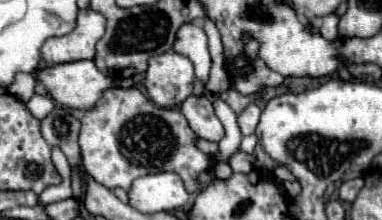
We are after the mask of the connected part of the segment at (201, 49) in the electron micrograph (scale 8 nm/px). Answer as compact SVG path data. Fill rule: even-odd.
M185 23L177 31L175 51L181 55L187 55L193 61L195 77L205 85L209 81L209 71L211 71L211 57L209 57L209 49L207 49L205 31L193 23Z

